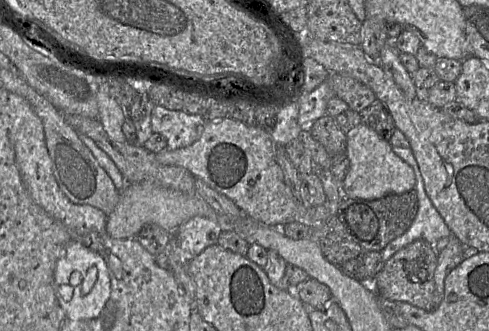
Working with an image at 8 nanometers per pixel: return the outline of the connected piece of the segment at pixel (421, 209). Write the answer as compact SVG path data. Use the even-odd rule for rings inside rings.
M392 145L394 153L410 165L415 173L415 191L418 198L418 211L408 230L386 245L380 251L384 261L387 261L397 251L406 245L424 240L430 243L435 250L435 244L444 237L452 236L451 231L437 209L428 197L419 166L410 147L396 147Z

